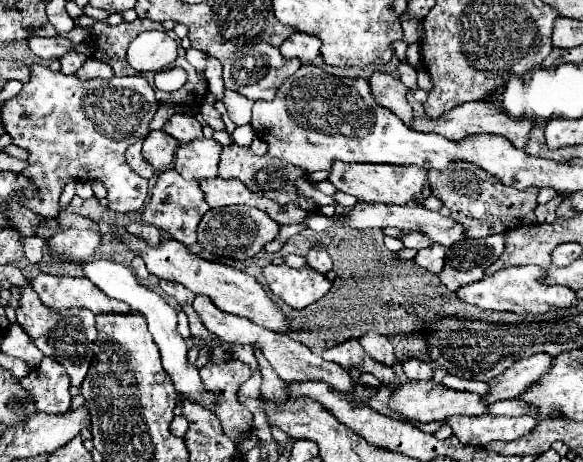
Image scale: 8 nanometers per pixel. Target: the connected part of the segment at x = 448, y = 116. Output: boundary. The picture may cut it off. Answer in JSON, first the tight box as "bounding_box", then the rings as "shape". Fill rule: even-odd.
{"bounding_box":[410,102,534,148],"shape":[[[468,102],[468,104],[460,104],[456,108],[452,108],[450,112],[442,114],[440,118],[412,118],[410,122],[410,128],[414,130],[420,130],[420,132],[434,132],[434,134],[440,134],[448,140],[454,140],[458,142],[460,138],[466,138],[470,134],[498,134],[498,136],[504,136],[508,138],[516,148],[524,148],[526,140],[528,140],[528,134],[532,130],[534,122],[528,120],[528,118],[510,118],[506,116],[504,112],[500,112],[498,108],[494,108],[490,102]]]}

